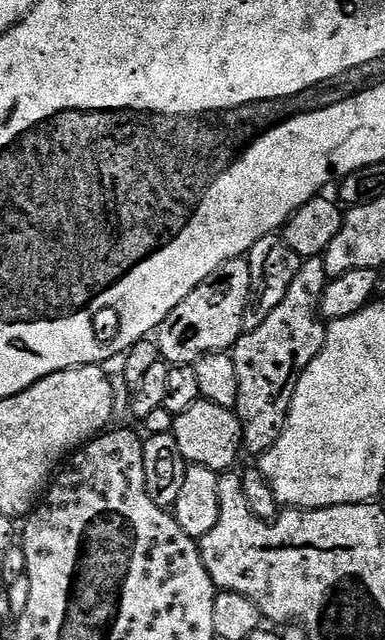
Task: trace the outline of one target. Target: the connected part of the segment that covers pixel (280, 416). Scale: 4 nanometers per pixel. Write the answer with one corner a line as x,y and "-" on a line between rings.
307,257
302,266
296,271
296,279
292,279
292,287
288,287
288,295
280,299
278,306
260,323
260,327
243,332
235,343
232,356
236,363
236,379
240,383
236,412
242,424
242,444
245,452
261,455
266,453
274,444
286,426
286,420
292,407
292,395
298,386
300,375
320,355
326,342
326,325
321,314
322,296
326,284
332,280
326,270
322,257

